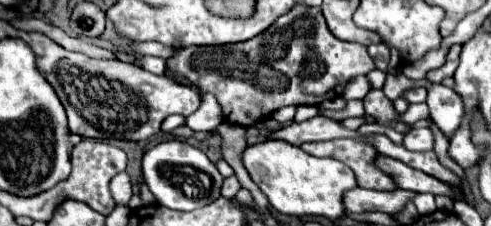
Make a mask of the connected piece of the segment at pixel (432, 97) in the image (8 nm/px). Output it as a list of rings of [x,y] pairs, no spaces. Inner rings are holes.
[[[442,83],[428,87],[428,99],[426,105],[430,109],[430,119],[442,129],[446,137],[450,137],[462,121],[462,99]]]

